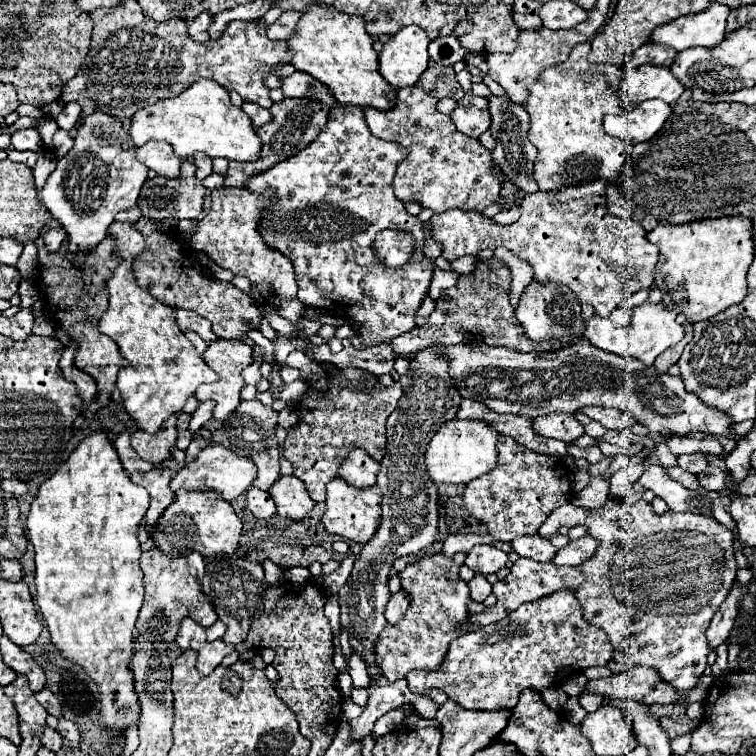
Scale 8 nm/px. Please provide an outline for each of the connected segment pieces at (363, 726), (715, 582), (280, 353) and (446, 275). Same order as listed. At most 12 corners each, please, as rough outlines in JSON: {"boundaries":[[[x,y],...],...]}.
{"boundaries":[[[383,673],[369,685],[369,701],[349,721],[361,739],[389,709],[417,705],[419,695],[407,685],[391,683]],[[639,499],[549,515],[599,541],[517,559],[483,627],[569,589],[613,661],[685,697],[735,581],[733,533]],[[275,339],[275,361],[285,363],[293,349],[301,349],[301,341]],[[435,269],[429,297],[437,301],[459,279],[455,271]]]}

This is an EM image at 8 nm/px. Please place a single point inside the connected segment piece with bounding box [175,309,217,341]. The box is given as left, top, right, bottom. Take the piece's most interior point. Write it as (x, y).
(186, 319)

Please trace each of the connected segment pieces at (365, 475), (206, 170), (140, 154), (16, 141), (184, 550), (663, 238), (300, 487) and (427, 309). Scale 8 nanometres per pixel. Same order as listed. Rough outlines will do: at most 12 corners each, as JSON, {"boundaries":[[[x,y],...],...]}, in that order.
{"boundaries":[[[353,449],[339,477],[355,487],[375,485],[379,461]],[[195,153],[191,161],[197,165],[197,177],[211,175],[211,159],[205,153]],[[149,141],[137,159],[157,175],[179,177],[181,159],[169,143]],[[35,127],[11,135],[17,151],[41,151],[43,139]],[[177,491],[151,527],[169,557],[235,553],[241,519],[217,491]],[[751,219],[659,225],[653,285],[683,325],[745,299]],[[281,475],[269,489],[277,515],[303,519],[315,501],[293,475]],[[429,297],[417,309],[415,323],[423,325],[425,319],[435,309],[435,303]]]}

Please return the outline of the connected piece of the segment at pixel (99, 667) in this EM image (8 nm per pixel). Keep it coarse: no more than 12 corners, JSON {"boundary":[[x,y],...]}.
{"boundary":[[103,431],[27,517],[53,645],[139,719],[129,663],[149,509]]}

